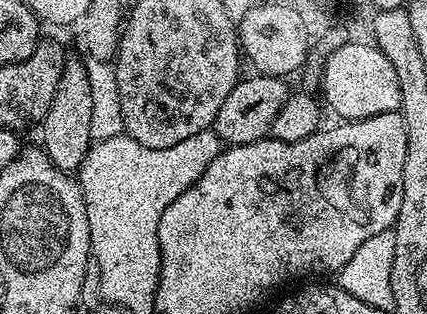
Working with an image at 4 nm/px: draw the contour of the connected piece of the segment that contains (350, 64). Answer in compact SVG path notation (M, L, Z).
M348 41L325 58L321 88L324 103L343 120L362 120L401 107L399 78L387 56L375 44Z

